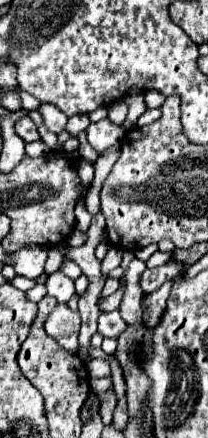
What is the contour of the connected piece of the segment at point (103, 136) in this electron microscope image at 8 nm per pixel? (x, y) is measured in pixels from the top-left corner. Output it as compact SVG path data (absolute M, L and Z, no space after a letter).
M105 118L105 120L99 120L97 124L91 124L87 128L87 136L89 136L89 144L101 154L105 148L119 146L121 138L125 136L125 130L113 124L109 118Z

